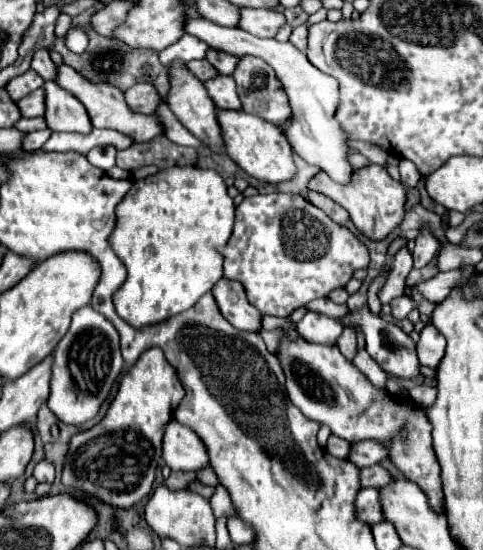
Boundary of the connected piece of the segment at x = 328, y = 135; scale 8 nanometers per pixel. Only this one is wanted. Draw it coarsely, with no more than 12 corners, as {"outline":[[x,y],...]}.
{"outline":[[187,17],[211,49],[261,57],[289,97],[293,153],[351,183],[337,79],[289,41]]}

